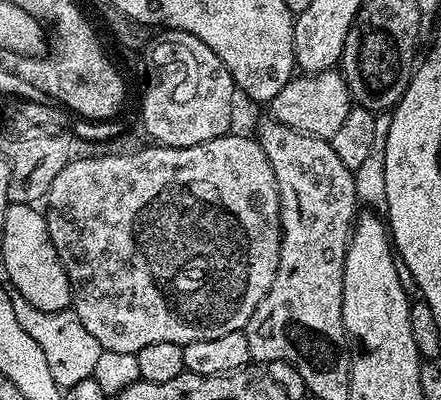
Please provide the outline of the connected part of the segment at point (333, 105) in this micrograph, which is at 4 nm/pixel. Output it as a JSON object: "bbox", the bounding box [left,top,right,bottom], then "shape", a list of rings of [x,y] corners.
{"bbox":[269,70,352,140],"shape":[[[339,70],[296,75],[288,84],[281,86],[277,98],[269,102],[270,115],[278,124],[322,140],[330,140],[333,134],[337,134],[352,106],[351,91],[347,89],[347,82]]]}

